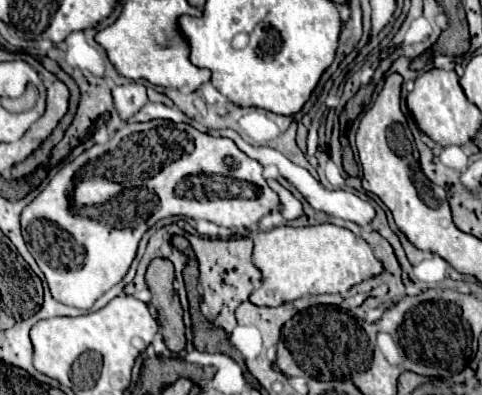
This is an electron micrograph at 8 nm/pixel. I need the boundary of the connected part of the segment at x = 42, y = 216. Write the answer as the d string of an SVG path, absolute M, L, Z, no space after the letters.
M153 119L153 121L147 121L147 123L127 123L105 145L93 145L91 149L87 149L85 153L81 153L75 161L67 163L49 181L49 185L25 207L25 211L21 213L23 237L25 237L27 245L29 245L31 255L35 257L37 265L41 267L41 271L43 271L47 283L49 283L49 289L51 289L53 299L57 299L59 303L71 305L71 307L89 309L95 303L95 299L99 299L105 291L109 291L113 285L117 285L125 277L125 273L129 271L129 265L135 259L137 245L139 245L143 233L151 225L155 225L159 219L177 215L177 217L191 217L195 221L207 219L207 221L211 221L215 225L223 225L223 227L249 227L251 223L255 223L257 219L261 219L265 213L269 213L273 209L279 209L279 197L267 187L267 183L265 183L265 179L263 179L261 173L263 173L261 163L257 163L255 159L249 159L243 151L239 151L239 147L231 139L213 137L213 135L207 135L207 133L197 131L195 127L191 127L187 123L177 123L175 125L173 121L165 121L165 119Z

